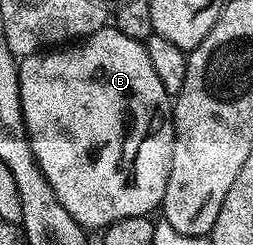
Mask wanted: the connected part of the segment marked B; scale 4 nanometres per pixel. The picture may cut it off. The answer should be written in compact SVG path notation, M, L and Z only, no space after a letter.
M112 25L100 27L95 34L88 36L80 45L69 45L64 49L49 49L44 53L24 56L17 68L17 84L19 85L25 131L29 134L35 161L39 165L39 169L43 169L51 189L55 189L63 209L67 209L67 213L71 213L71 217L75 217L78 225L86 229L92 229L92 227L104 229L123 217L149 215L160 208L167 189L167 181L171 177L173 108L170 95L163 89L159 77L155 77L155 68L152 67L151 60L147 57L147 49L142 40L127 37L127 33L119 33L119 29Z

